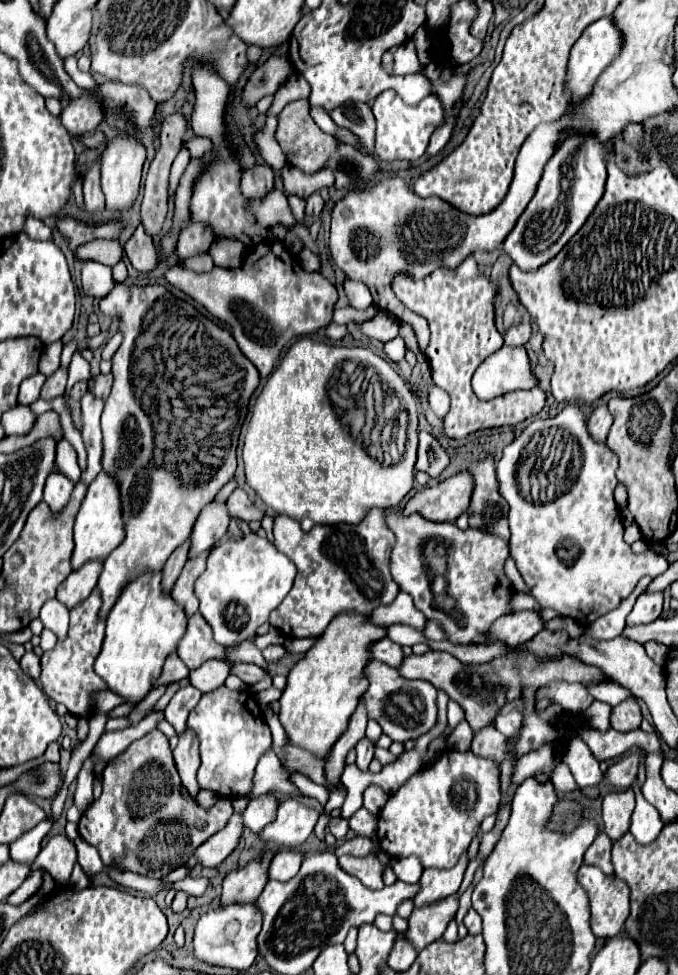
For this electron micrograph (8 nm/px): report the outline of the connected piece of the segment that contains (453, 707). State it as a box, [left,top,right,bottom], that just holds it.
[447,700,463,728]

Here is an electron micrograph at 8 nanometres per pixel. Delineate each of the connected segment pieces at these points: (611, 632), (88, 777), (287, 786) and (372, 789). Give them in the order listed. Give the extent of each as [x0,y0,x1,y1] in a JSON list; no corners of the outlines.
[[587,576,653,640],[75,758,93,812],[233,750,323,814],[363,786,389,816]]

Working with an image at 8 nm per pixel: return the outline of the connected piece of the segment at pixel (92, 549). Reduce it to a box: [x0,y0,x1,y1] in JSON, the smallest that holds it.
[73,470,125,568]

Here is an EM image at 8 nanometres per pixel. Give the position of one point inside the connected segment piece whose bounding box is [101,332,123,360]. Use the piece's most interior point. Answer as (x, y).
(113, 344)

